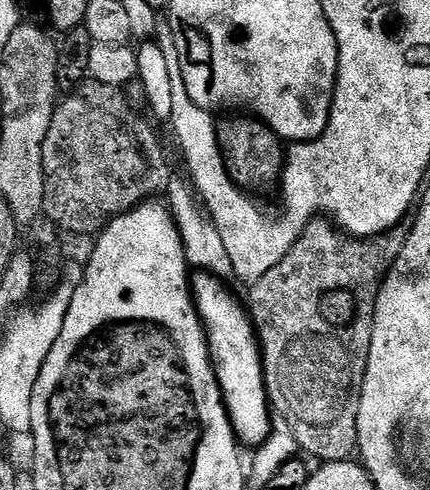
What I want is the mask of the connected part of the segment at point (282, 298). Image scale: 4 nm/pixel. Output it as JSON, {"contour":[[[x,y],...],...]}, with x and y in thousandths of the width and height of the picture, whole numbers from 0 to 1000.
{"contour":[[[751,441],[728,445],[726,455],[709,465],[702,482],[684,498],[684,506],[663,522],[653,535],[637,539],[609,571],[584,578],[572,608],[572,631],[584,647],[588,665],[595,667],[595,686],[605,700],[605,718],[614,733],[614,782],[623,794],[623,816],[630,835],[647,851],[674,865],[674,876],[688,892],[695,916],[709,929],[728,927],[756,943],[807,943],[830,924],[828,900],[833,898],[833,816],[842,800],[842,776],[851,767],[851,743],[860,727],[860,702],[865,700],[865,655],[870,653],[870,629],[874,606],[884,594],[884,578],[902,561],[902,551],[926,531],[935,506],[944,506],[944,490],[958,471],[960,447],[937,445],[916,465],[907,465],[895,478],[874,478],[865,486],[823,486],[784,465],[765,447]]]}

